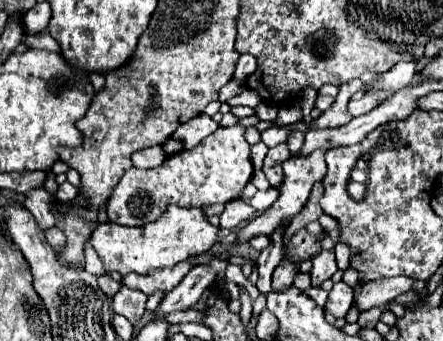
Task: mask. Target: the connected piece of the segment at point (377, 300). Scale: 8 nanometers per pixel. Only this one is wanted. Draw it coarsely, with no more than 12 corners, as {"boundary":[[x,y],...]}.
{"boundary":[[382,277],[364,283],[356,307],[384,305],[410,291],[416,279]]}

